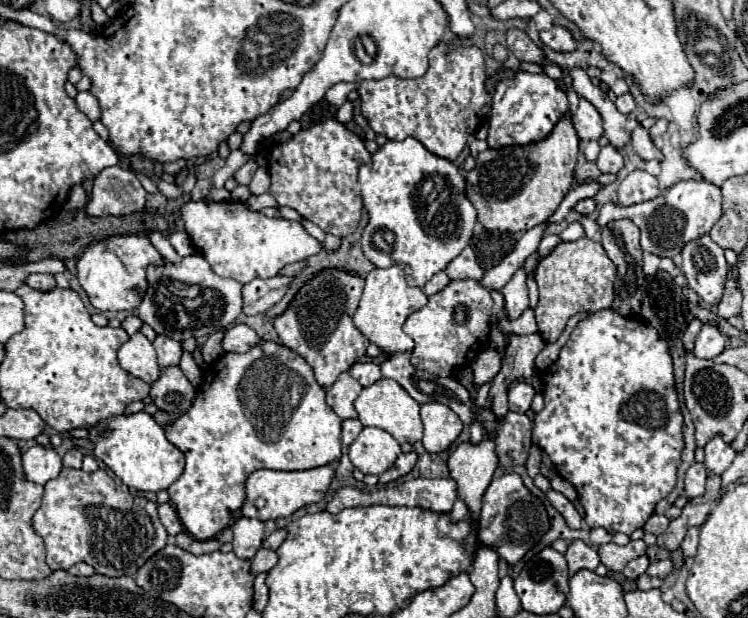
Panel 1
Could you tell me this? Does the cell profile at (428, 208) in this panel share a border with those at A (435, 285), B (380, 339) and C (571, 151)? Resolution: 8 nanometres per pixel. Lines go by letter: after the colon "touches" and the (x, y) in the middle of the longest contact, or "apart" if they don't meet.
A: touches (432, 277)
B: touches (403, 274)
C: touches (470, 201)

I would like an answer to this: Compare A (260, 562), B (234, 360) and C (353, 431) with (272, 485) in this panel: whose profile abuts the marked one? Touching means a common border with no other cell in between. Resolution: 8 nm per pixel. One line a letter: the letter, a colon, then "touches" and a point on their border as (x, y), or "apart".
A: apart
B: touches (279, 470)
C: apart

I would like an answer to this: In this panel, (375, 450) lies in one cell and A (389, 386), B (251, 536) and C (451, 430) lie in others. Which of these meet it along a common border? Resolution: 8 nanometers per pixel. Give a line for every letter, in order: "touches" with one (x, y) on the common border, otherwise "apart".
A: touches (386, 431)
B: apart
C: apart

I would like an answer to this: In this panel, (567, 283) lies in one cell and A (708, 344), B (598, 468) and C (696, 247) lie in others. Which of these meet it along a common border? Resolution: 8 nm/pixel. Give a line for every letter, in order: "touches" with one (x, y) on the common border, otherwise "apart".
A: apart
B: touches (598, 309)
C: apart

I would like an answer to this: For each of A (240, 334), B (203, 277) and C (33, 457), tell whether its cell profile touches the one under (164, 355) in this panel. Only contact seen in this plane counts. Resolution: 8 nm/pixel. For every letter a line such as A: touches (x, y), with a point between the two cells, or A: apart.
A: apart
B: touches (170, 337)
C: apart

